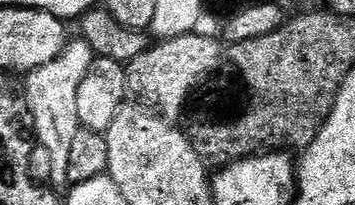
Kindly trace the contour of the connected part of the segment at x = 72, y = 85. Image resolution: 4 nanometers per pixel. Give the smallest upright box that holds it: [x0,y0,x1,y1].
[26,40,96,183]

